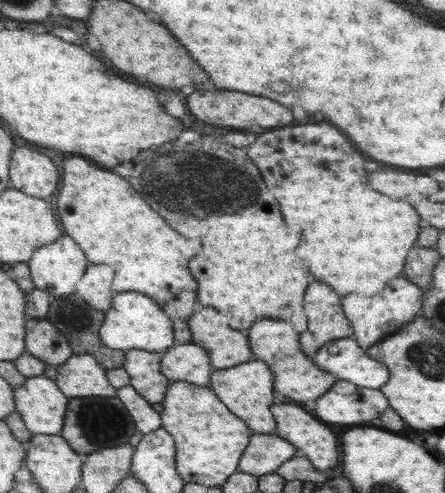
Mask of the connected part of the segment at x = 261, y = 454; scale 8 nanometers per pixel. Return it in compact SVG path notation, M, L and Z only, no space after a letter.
M253 434L238 470L257 477L275 473L297 454L299 450L278 434Z

